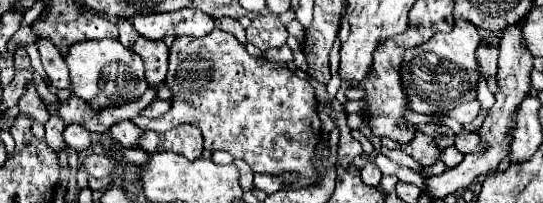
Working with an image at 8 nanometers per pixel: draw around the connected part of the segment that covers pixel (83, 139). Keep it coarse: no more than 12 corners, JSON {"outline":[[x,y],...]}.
{"outline":[[70,124],[64,130],[66,146],[82,152],[92,144],[90,132]]}

